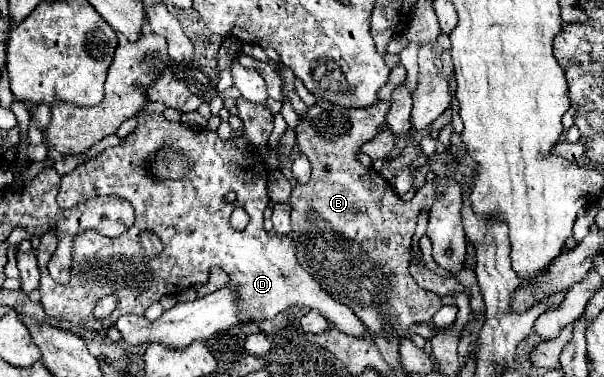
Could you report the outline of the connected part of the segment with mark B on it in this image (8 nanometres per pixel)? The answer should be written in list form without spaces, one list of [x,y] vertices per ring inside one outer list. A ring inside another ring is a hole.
[[[376,102],[370,108],[342,108],[332,106],[330,110],[316,106],[316,118],[302,116],[296,126],[296,142],[304,156],[312,164],[312,178],[304,186],[294,186],[290,194],[292,206],[292,240],[296,244],[296,258],[300,266],[336,300],[352,308],[352,312],[364,322],[370,334],[380,332],[384,322],[388,322],[398,336],[404,336],[406,328],[418,322],[430,322],[434,312],[440,310],[440,296],[422,290],[408,266],[412,236],[416,230],[416,216],[420,208],[432,204],[436,196],[436,186],[424,184],[410,202],[400,200],[394,188],[382,178],[372,180],[372,172],[358,162],[358,150],[364,140],[372,140],[376,128],[386,124],[386,110],[390,102]]]

